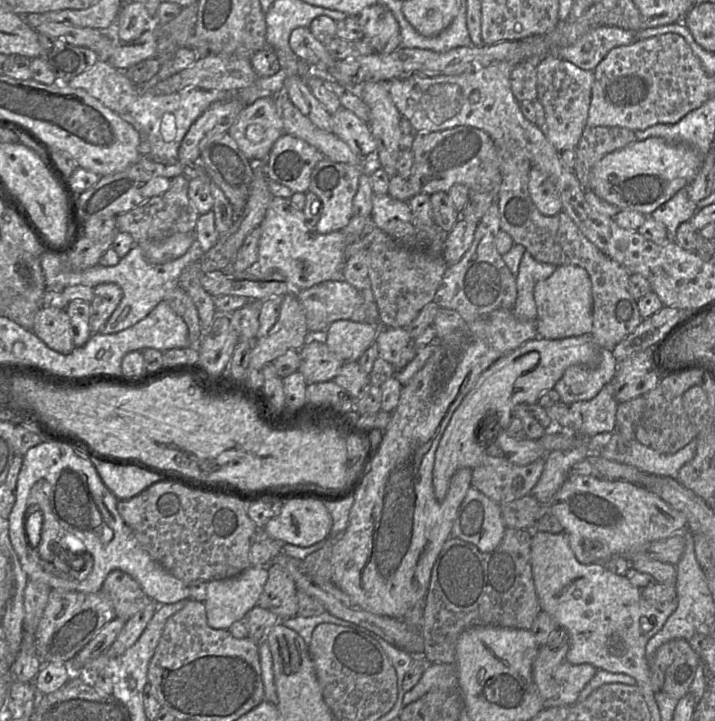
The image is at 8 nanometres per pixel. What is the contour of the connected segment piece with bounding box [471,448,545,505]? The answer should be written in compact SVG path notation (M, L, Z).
M485 448L483 464L472 469L471 487L503 505L529 495L544 465L544 459L525 465L510 464L503 459L490 457Z

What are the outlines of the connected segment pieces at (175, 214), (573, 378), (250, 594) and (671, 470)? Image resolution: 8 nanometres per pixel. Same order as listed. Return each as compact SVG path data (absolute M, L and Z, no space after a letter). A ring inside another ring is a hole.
M177 176L163 194L152 197L140 206L118 215L115 218L115 228L118 233L129 234L134 245L160 241L176 233L193 233L199 214L189 200L188 183L189 180L185 176Z
M599 346L596 361L591 365L571 365L554 389L560 396L560 401L571 404L590 400L601 388L613 380L617 369L617 361L611 349Z
M251 566L235 577L207 582L204 605L208 625L213 629L228 630L235 622L243 619L257 605L268 575L267 568Z
M614 433L600 455L632 465L644 472L676 479L681 467L694 457L696 446L694 439L675 453L660 453L634 439L624 441Z

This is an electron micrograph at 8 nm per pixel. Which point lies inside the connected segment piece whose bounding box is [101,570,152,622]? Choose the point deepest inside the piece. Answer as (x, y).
(127, 597)

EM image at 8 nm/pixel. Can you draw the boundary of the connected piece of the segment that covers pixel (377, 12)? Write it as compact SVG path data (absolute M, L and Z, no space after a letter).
M383 5L365 7L357 16L365 40L375 54L386 55L400 47L399 25L391 11Z

